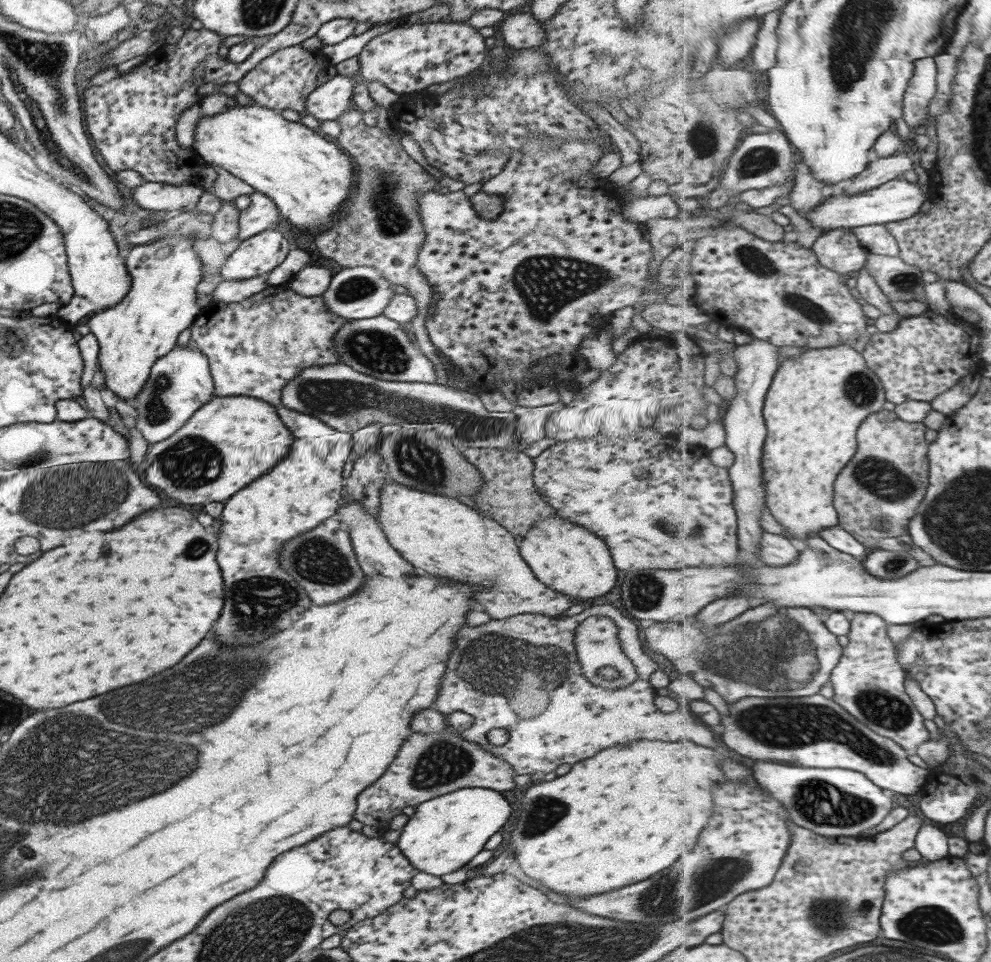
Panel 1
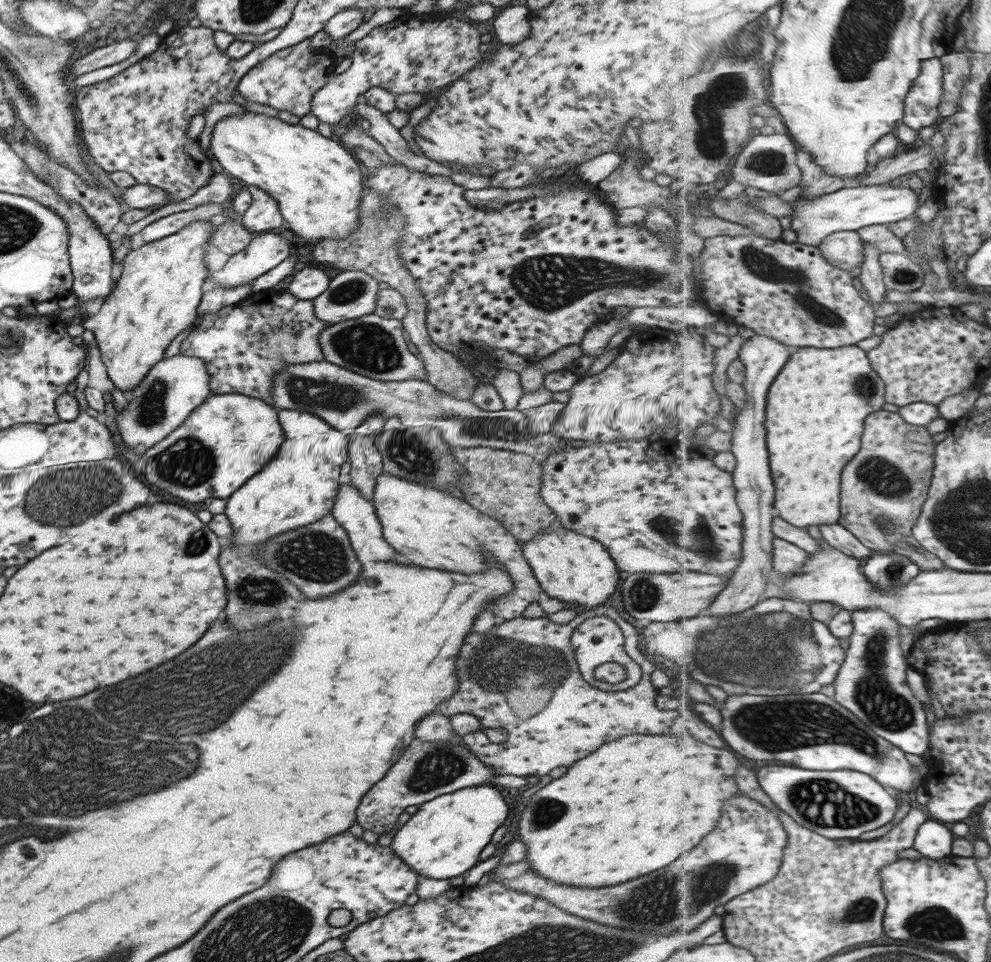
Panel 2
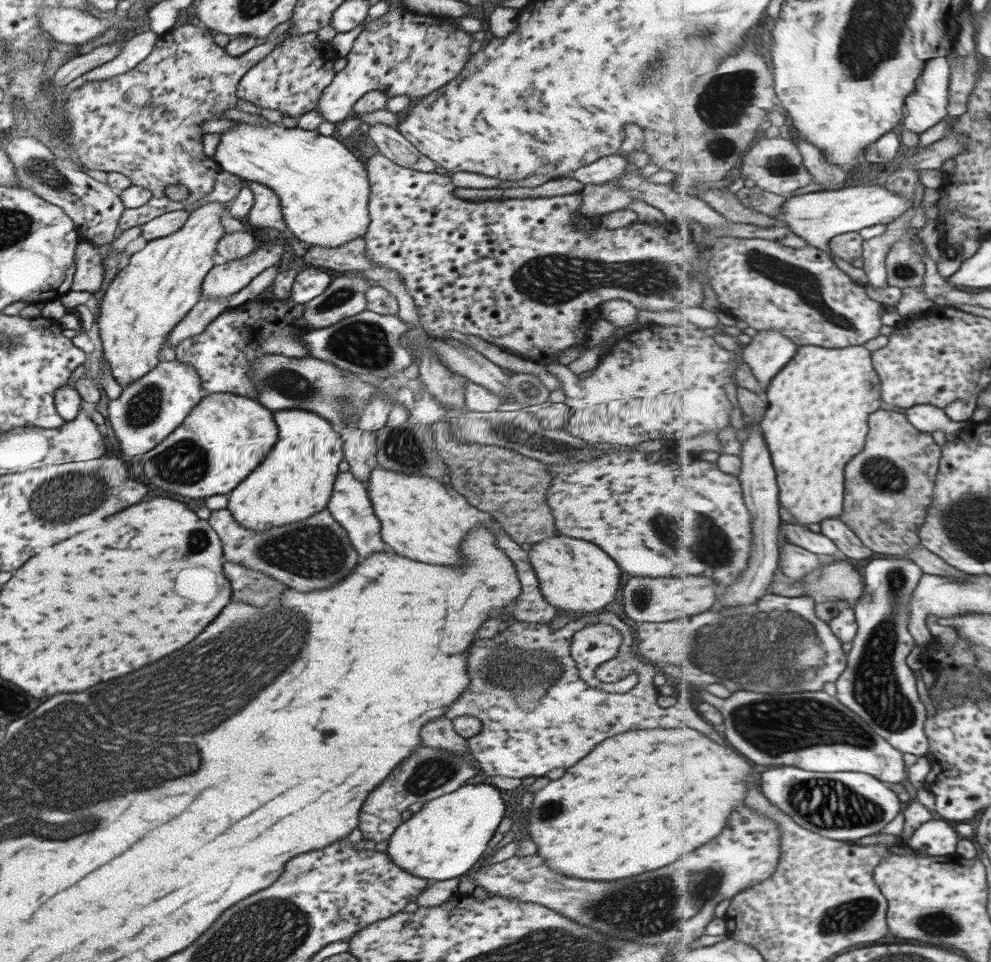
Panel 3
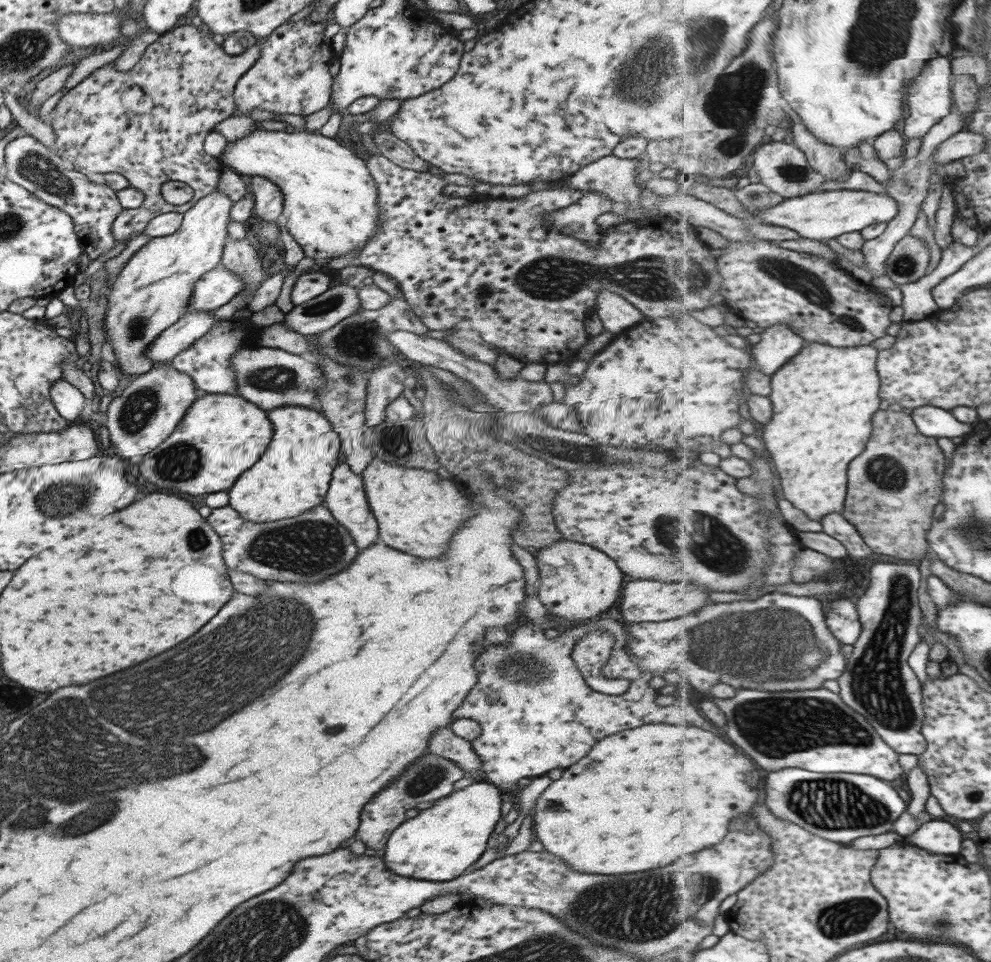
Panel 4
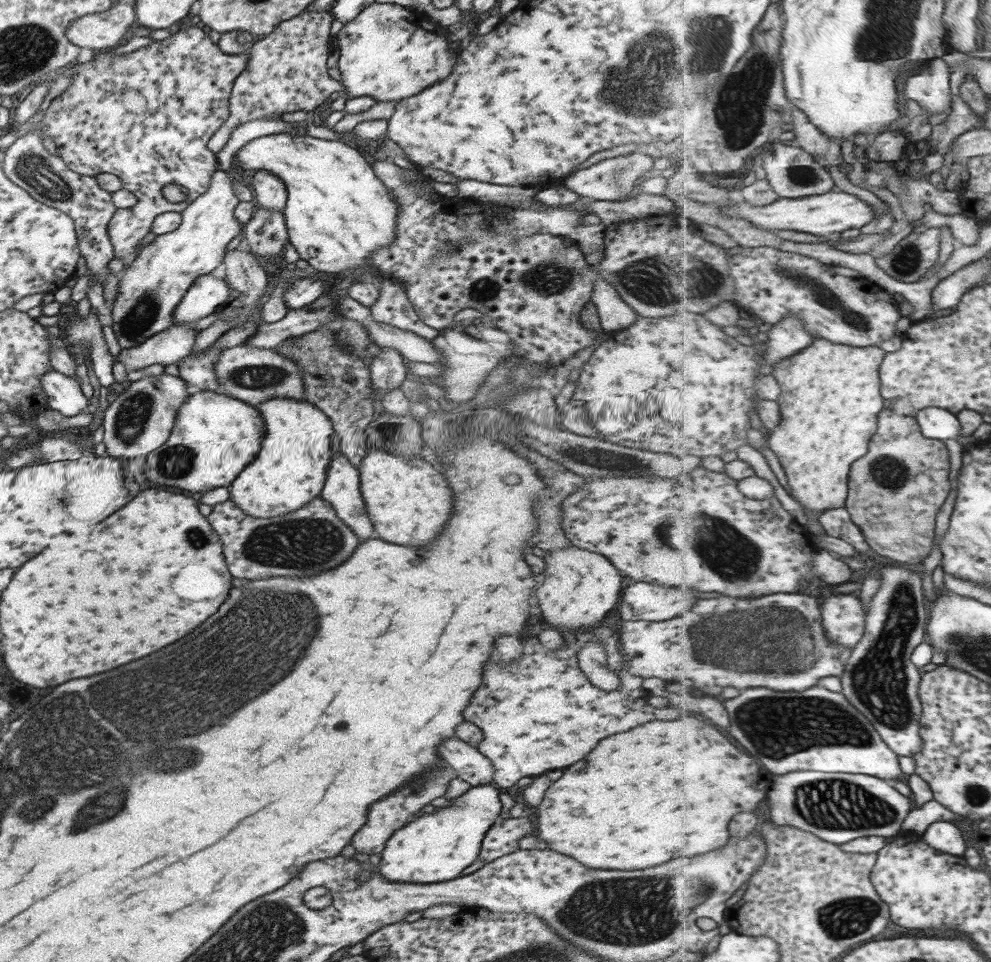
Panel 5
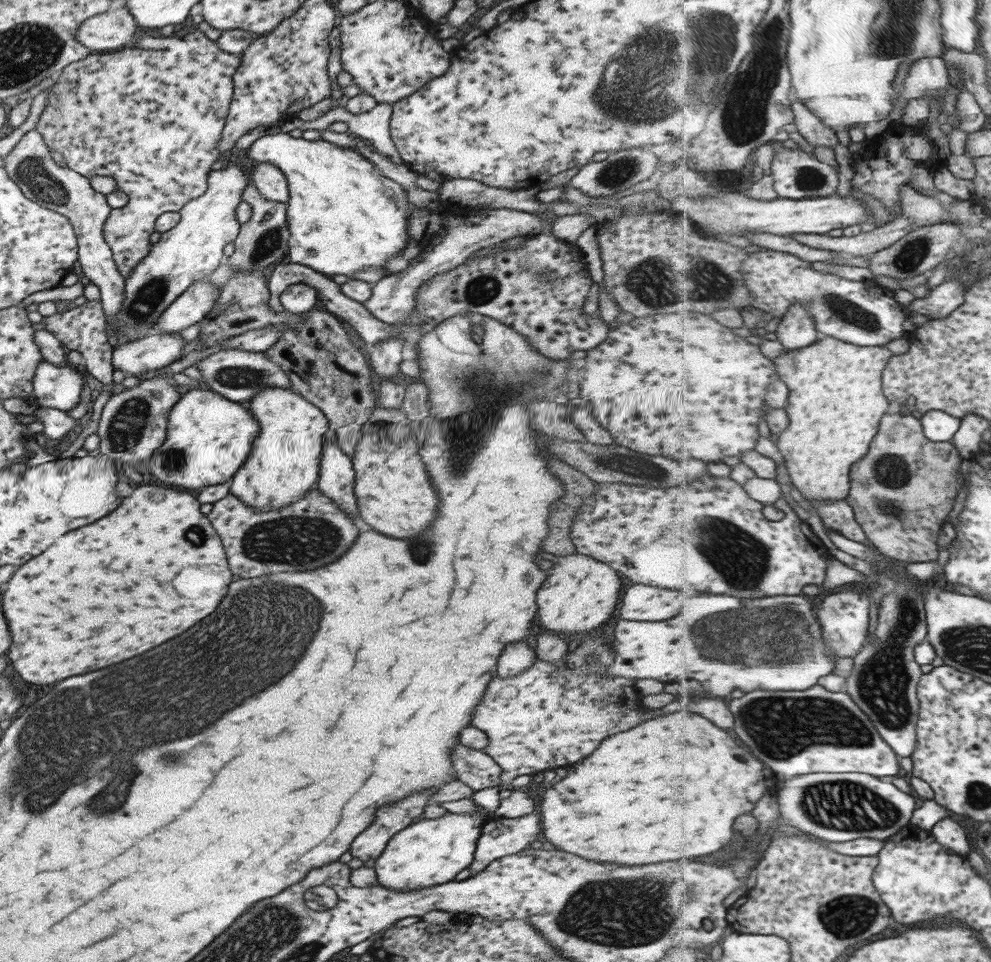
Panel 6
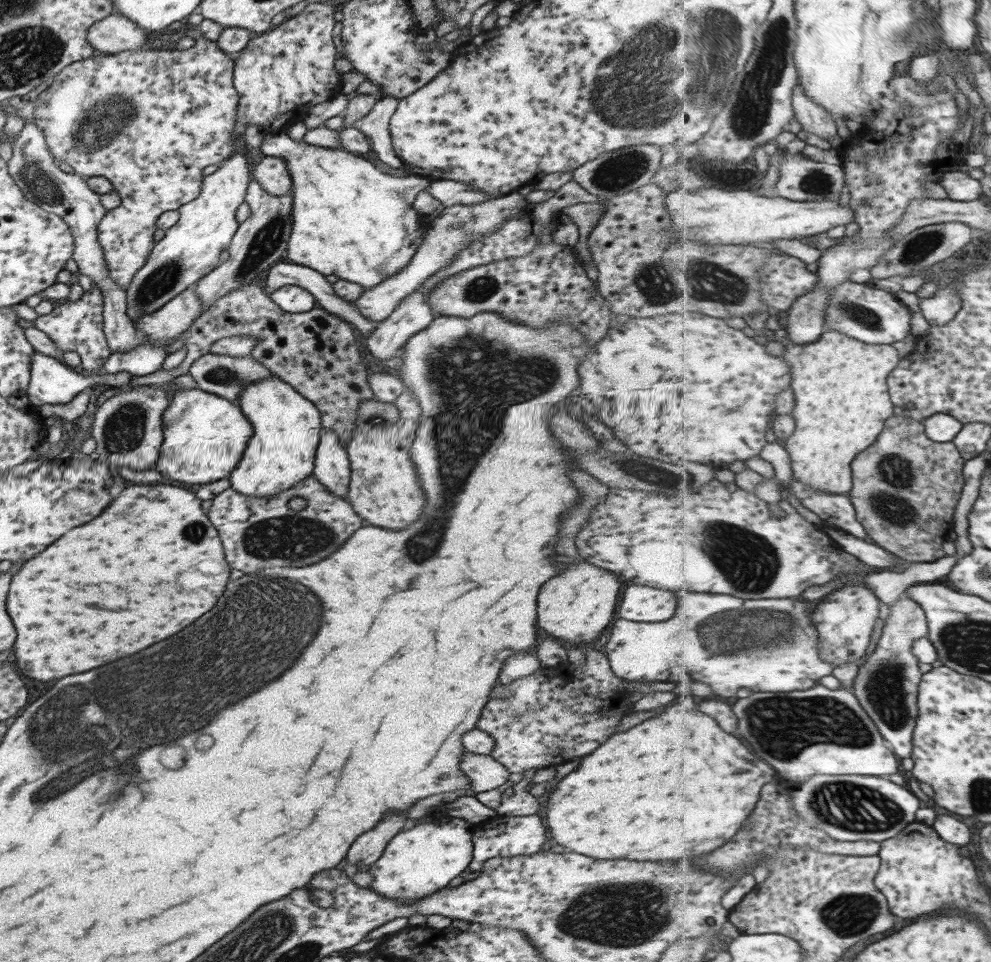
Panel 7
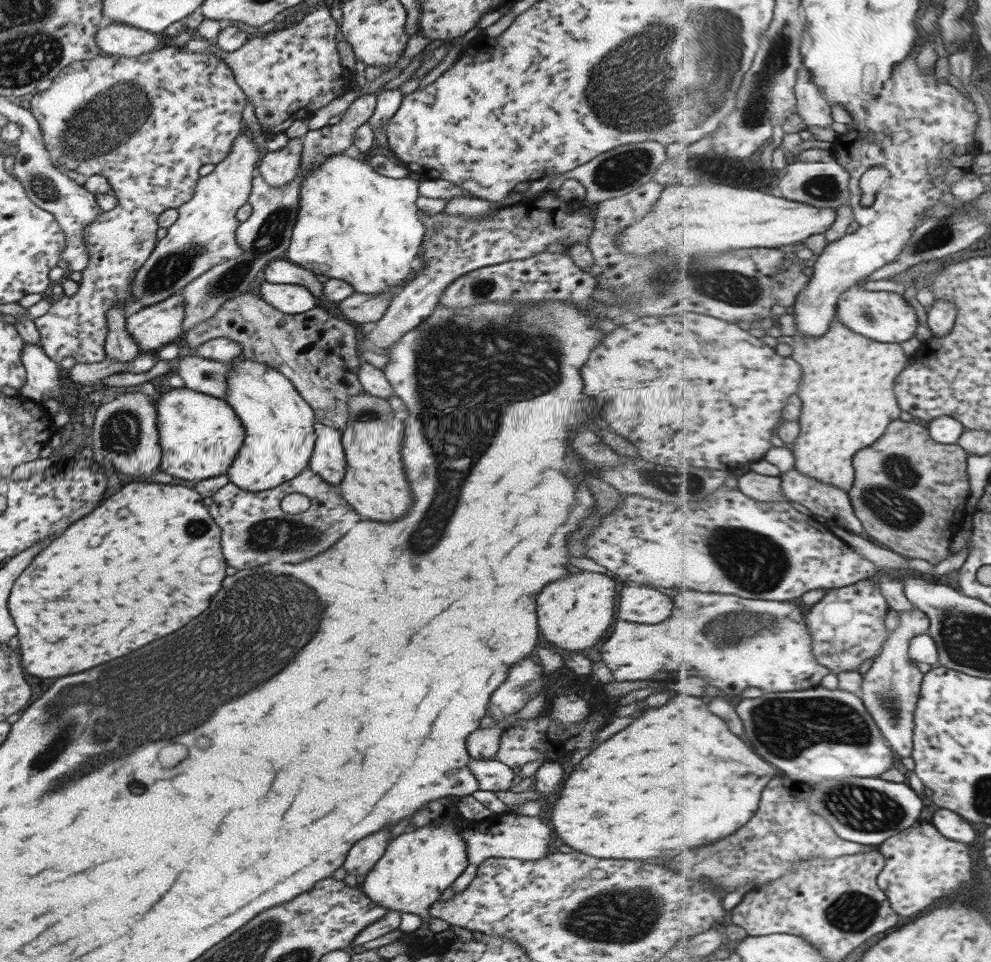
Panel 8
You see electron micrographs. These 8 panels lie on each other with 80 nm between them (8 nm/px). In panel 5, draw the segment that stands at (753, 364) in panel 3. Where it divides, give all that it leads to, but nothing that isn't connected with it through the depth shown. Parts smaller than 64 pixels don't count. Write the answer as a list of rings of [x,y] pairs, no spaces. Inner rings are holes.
[[[787,316],[787,319],[773,326],[768,332],[768,345],[771,350],[763,354],[765,362],[774,366],[781,359],[797,355],[803,349],[809,348],[815,339],[803,324],[803,320],[797,320],[797,316]]]

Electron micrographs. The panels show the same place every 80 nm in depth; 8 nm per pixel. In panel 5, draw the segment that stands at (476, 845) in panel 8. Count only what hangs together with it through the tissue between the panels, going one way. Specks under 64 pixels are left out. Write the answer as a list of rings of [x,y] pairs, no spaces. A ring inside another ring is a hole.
[[[529,817],[511,818],[498,822],[495,820],[481,841],[478,860],[489,863],[500,856],[516,851],[517,840],[533,834],[533,822]]]

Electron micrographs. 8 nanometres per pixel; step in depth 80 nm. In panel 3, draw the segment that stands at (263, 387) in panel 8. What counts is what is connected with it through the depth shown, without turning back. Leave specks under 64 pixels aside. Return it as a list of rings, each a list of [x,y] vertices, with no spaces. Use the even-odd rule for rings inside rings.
[[[299,409],[272,411],[277,440],[265,460],[241,484],[228,492],[226,509],[245,528],[262,531],[301,520],[326,508],[337,464],[341,462],[342,438],[333,425],[314,412]]]

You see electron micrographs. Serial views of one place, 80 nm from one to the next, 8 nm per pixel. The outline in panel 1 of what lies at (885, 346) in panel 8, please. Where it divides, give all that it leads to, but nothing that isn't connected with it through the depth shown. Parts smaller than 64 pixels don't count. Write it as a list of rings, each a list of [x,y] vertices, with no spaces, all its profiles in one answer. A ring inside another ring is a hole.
[[[851,344],[833,345],[831,348],[807,348],[807,350],[799,356],[794,356],[781,364],[778,374],[775,375],[774,382],[771,384],[770,393],[766,396],[764,417],[768,428],[768,435],[762,459],[764,483],[767,487],[766,506],[770,508],[773,516],[785,526],[787,537],[798,538],[805,541],[811,535],[820,534],[829,527],[839,525],[840,520],[837,520],[837,510],[835,510],[835,506],[833,506],[833,500],[835,500],[835,480],[837,480],[837,476],[841,474],[841,470],[851,462],[851,458],[857,454],[857,430],[859,430],[859,426],[863,424],[863,420],[865,420],[869,414],[882,411],[885,402],[887,402],[885,385],[877,376],[877,373],[870,369],[870,365],[867,364],[863,353],[857,352]]]

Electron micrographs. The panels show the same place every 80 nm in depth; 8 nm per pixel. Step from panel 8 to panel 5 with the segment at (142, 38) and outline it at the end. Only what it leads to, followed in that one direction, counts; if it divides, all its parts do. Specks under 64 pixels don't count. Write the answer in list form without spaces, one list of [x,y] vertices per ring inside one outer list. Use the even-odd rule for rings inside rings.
[[[134,3],[114,4],[106,11],[87,14],[71,21],[65,30],[67,42],[95,53],[111,50],[136,25]]]

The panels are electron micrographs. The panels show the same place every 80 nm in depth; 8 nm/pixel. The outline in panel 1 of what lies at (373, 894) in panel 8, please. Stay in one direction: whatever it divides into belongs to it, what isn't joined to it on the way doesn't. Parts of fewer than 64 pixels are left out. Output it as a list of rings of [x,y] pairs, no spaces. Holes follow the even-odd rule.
[[[458,788],[414,808],[402,827],[396,847],[414,870],[441,877],[463,868],[483,844],[507,822],[511,807],[499,791],[490,788]]]

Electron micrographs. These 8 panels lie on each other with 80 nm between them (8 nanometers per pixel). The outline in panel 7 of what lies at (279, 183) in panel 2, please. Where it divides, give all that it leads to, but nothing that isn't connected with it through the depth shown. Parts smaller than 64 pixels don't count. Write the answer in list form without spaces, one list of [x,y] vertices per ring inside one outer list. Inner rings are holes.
[[[285,131],[265,135],[258,149],[264,157],[283,159],[291,177],[292,213],[286,262],[307,266],[323,276],[333,274],[365,289],[383,283],[409,263],[427,227],[421,224],[412,202],[430,178],[381,173],[360,155],[295,141]]]

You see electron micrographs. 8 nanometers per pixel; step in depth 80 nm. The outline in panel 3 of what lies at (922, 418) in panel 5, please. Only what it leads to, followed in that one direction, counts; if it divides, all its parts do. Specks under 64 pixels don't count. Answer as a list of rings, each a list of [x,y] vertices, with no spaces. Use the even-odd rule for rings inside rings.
[[[918,404],[906,409],[905,414],[915,425],[915,428],[923,432],[935,432],[941,430],[943,433],[958,435],[966,426],[968,421],[957,422],[947,413],[946,409],[936,407],[932,404]]]

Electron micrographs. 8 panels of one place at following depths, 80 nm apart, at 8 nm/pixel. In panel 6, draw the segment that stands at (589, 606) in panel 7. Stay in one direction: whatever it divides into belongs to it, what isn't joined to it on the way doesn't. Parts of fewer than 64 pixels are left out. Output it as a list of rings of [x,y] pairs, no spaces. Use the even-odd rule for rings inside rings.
[[[578,552],[575,556],[561,556],[535,596],[539,624],[564,638],[571,634],[587,634],[601,626],[617,606],[621,590],[617,576],[619,574],[609,566]]]

